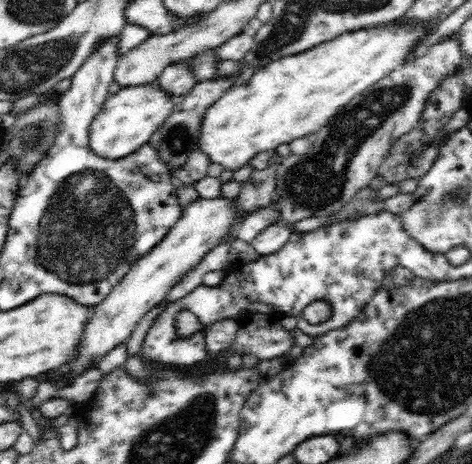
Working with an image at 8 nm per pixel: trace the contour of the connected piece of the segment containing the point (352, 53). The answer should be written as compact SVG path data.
M442 17L426 23L421 23L416 18L404 18L404 21L400 18L400 21L396 20L386 25L348 31L315 45L308 51L280 57L256 69L249 84L232 87L206 109L200 127L198 148L208 154L212 162L221 163L226 169L234 172L246 166L248 161L260 152L276 150L278 145L288 144L298 137L317 134L337 114L337 111L348 105L356 95L364 93L368 87L386 78L388 73L404 66L414 55L416 47L432 33L439 21L442 21Z

